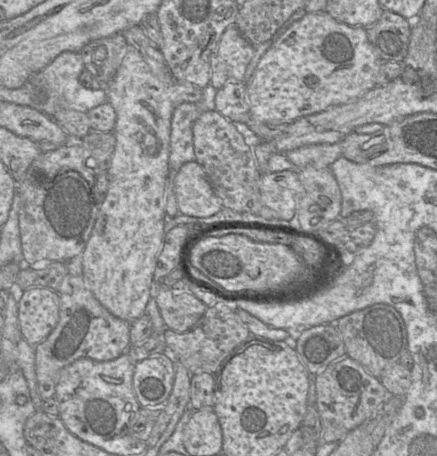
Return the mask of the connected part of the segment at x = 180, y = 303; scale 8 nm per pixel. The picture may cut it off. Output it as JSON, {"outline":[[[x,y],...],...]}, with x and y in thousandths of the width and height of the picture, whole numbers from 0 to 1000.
{"outline":[[[357,621],[352,651],[384,721],[421,730],[444,719],[474,671],[432,638],[403,638]]]}

